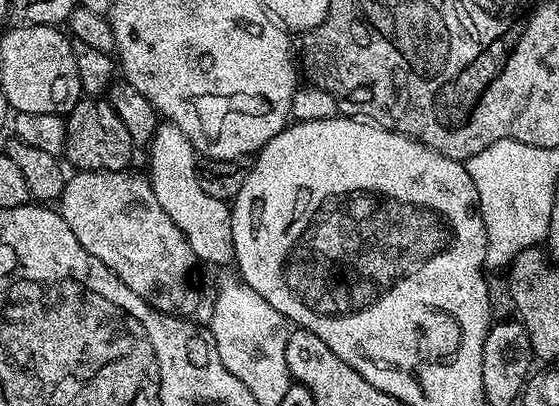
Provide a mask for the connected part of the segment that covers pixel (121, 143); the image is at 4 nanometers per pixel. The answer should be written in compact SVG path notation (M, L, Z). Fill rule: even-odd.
M83 98L64 117L65 151L64 159L82 172L123 172L130 167L135 145L127 126L105 98Z

